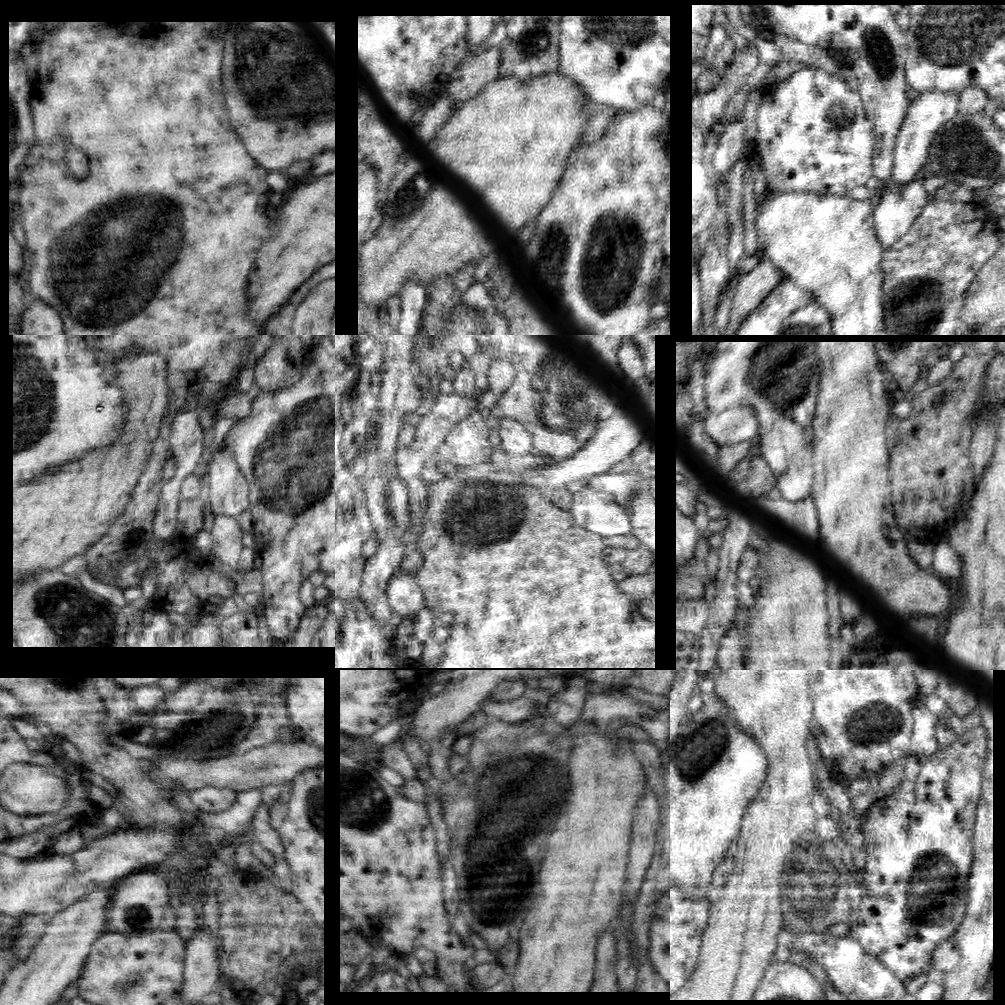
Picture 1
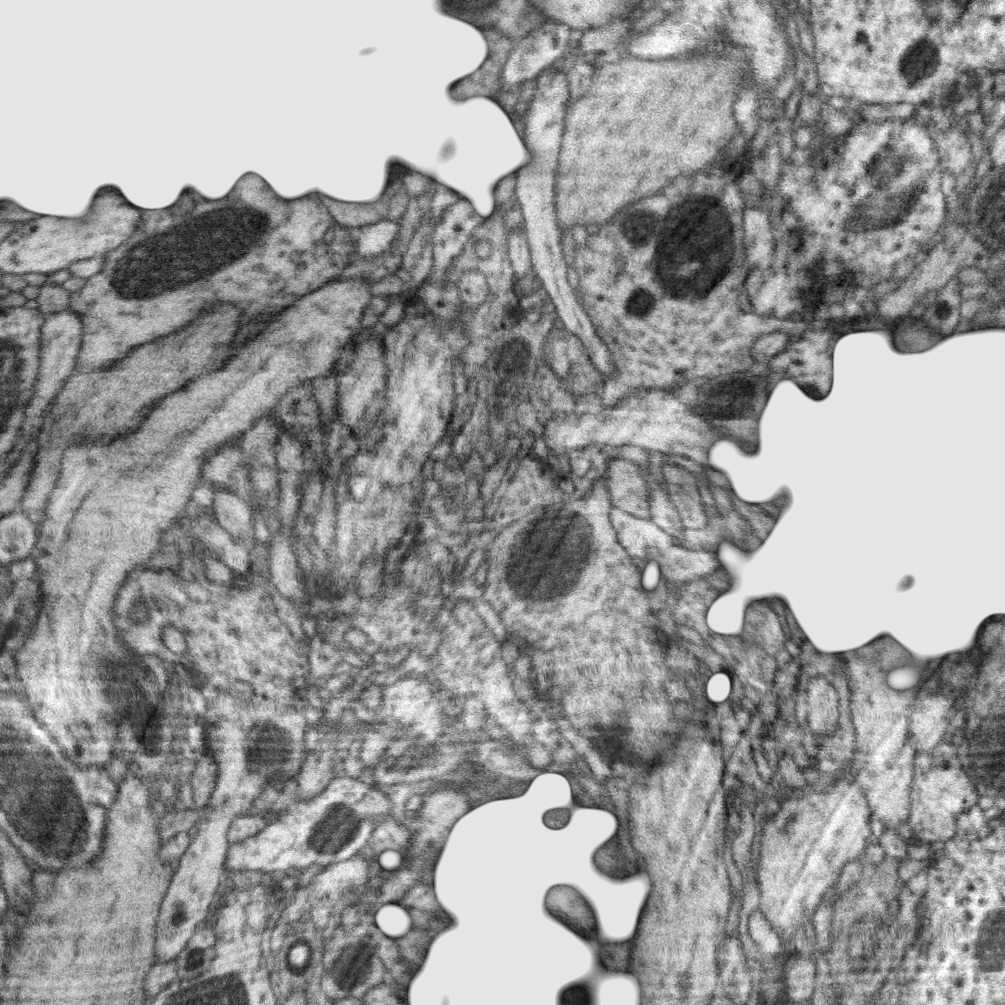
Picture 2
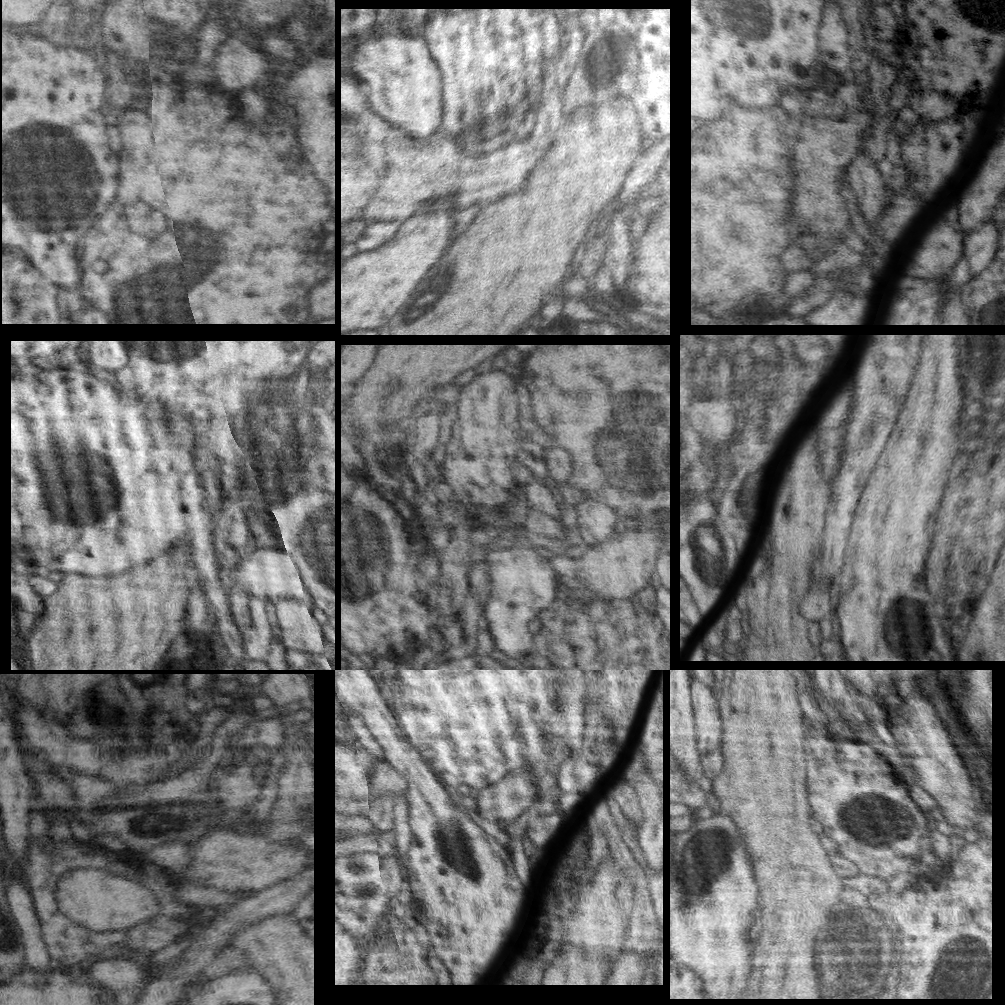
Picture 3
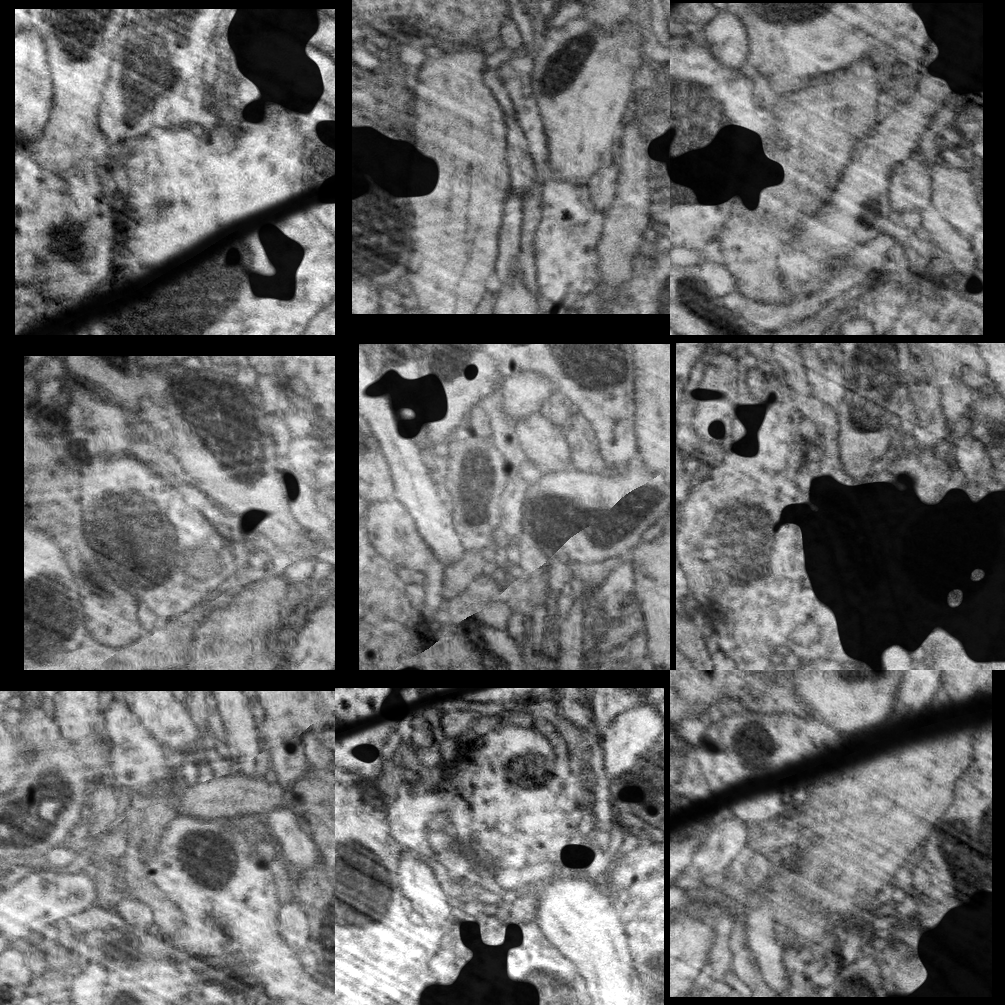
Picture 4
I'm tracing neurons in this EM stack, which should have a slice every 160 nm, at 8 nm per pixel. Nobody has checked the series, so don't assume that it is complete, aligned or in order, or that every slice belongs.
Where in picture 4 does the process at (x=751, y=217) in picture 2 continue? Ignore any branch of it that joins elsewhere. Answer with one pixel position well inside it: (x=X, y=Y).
(x=420, y=887)

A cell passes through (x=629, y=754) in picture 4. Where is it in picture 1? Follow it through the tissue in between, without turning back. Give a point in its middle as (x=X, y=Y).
(x=927, y=113)

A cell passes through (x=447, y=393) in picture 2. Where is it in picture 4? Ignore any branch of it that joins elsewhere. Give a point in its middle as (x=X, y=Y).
(x=737, y=537)

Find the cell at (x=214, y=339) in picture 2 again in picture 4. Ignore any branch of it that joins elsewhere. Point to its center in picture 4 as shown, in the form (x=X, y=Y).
(x=822, y=126)

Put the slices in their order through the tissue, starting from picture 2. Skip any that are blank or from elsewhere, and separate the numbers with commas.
2, 4, 1, 3

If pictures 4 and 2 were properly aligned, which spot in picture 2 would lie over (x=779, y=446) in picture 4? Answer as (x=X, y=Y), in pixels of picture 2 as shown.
(x=424, y=437)

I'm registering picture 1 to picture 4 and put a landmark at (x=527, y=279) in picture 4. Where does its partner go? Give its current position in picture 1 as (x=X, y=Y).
(x=646, y=949)

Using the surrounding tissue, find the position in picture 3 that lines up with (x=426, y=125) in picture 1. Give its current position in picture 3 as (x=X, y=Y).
(x=523, y=136)

